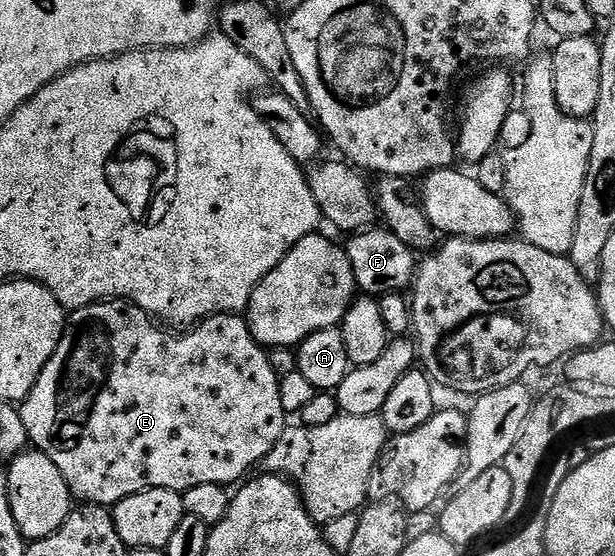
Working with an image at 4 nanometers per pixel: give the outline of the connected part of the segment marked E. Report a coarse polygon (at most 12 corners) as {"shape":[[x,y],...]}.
{"shape":[[240,314],[68,316],[19,410],[70,496],[237,485],[285,431]]}

